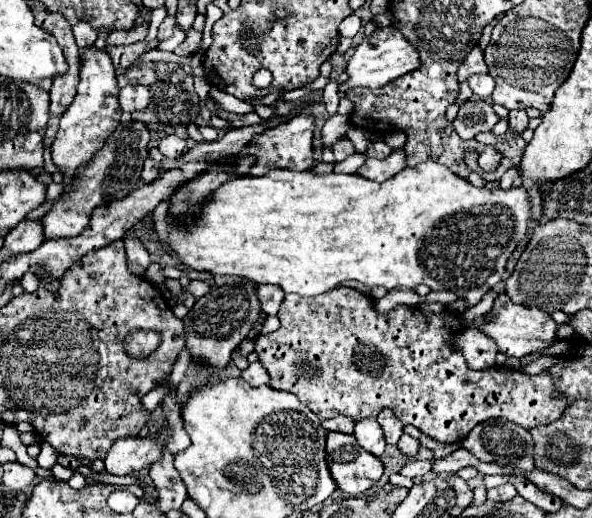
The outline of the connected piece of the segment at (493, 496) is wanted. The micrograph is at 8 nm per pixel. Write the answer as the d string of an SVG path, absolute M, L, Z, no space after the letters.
M504 484L488 490L488 500L492 502L506 502L506 500L512 500L514 496L516 496L516 488L512 484Z

